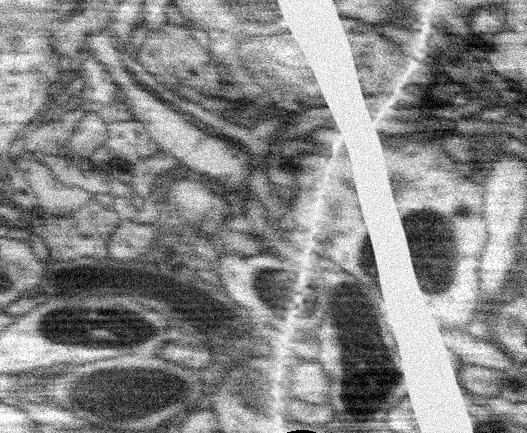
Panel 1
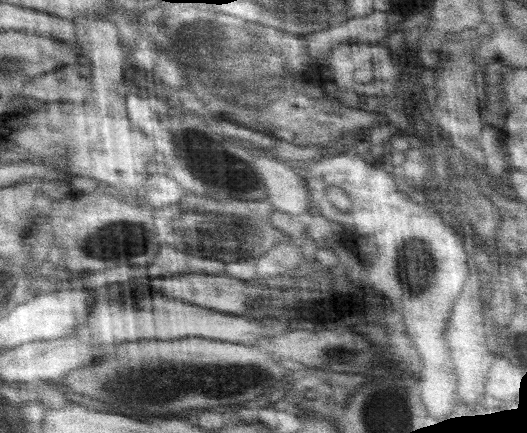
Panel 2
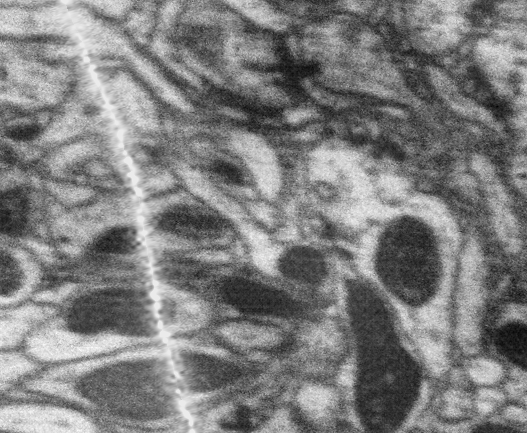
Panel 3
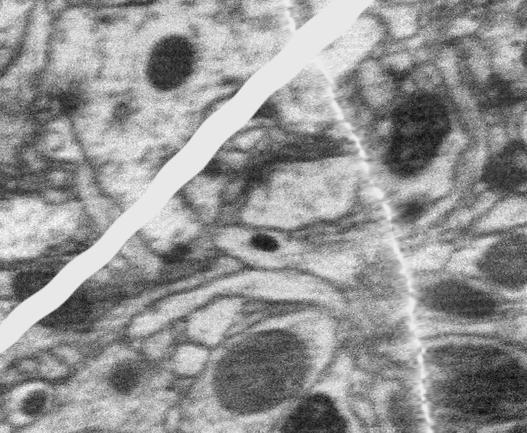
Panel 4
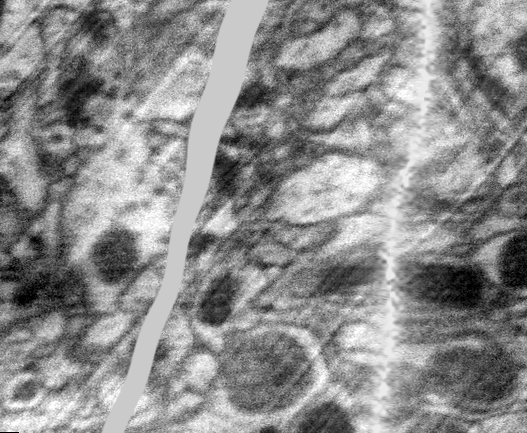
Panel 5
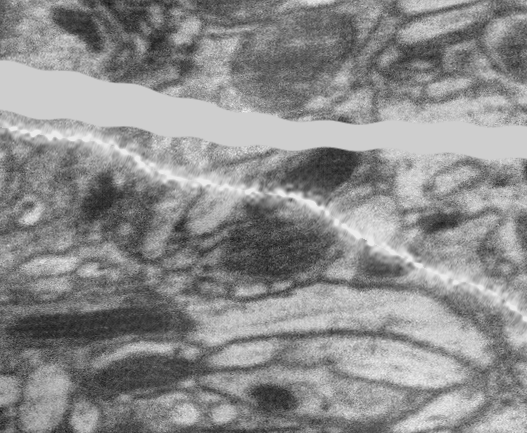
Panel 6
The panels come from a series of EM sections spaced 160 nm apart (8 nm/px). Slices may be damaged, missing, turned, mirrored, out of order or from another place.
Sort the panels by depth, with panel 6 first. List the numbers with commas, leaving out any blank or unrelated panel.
6, 2, 3, 1, 5, 4

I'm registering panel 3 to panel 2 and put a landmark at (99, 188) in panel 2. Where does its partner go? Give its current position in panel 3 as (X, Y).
(102, 194)

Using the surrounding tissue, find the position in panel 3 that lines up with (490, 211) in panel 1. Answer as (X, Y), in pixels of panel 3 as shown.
(461, 221)

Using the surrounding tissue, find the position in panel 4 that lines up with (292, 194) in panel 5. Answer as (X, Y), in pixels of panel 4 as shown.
(288, 199)

